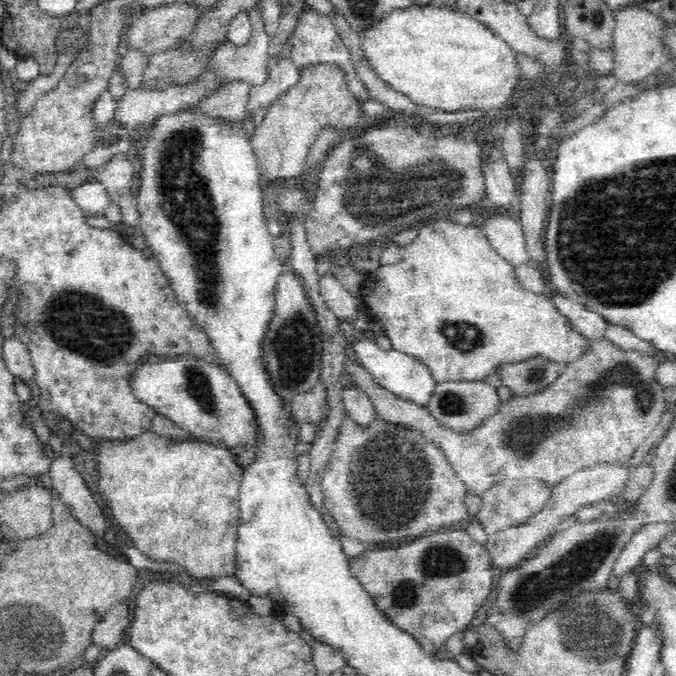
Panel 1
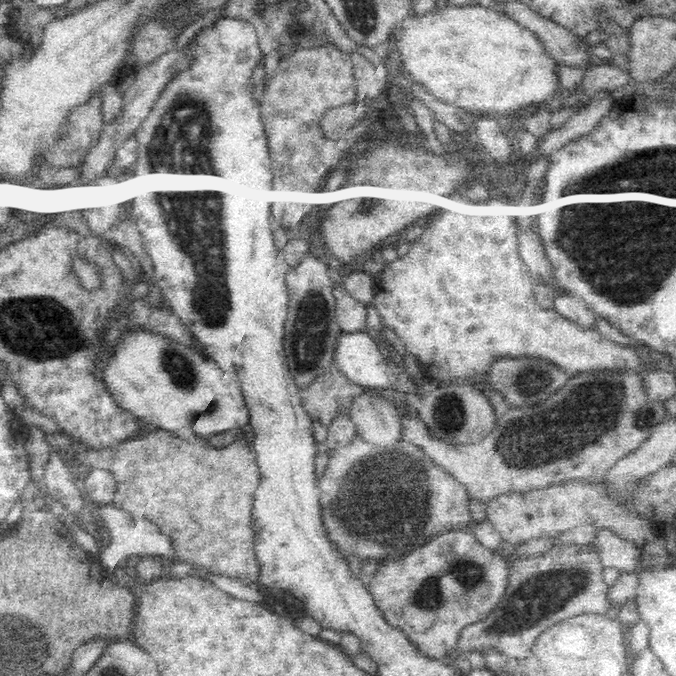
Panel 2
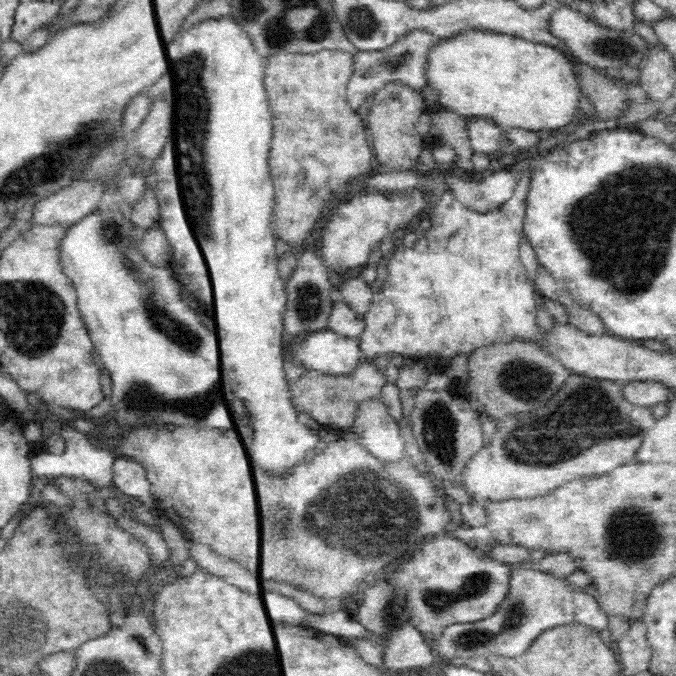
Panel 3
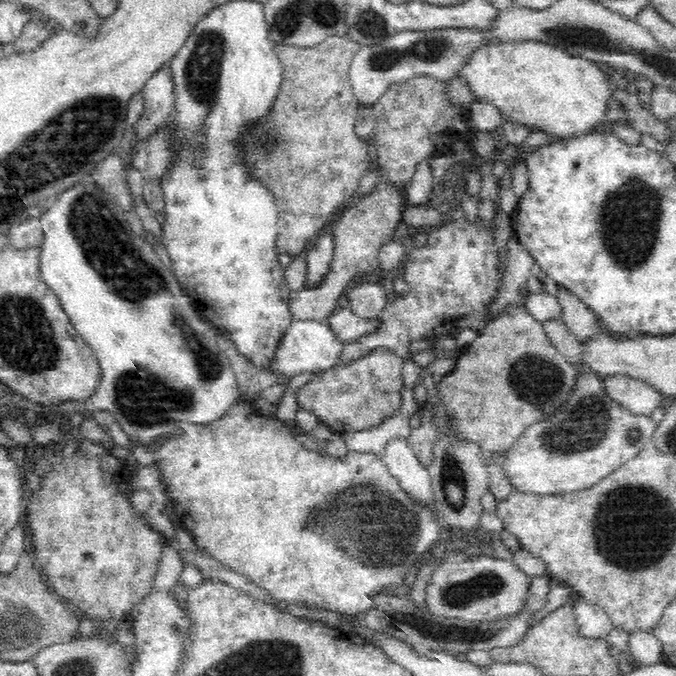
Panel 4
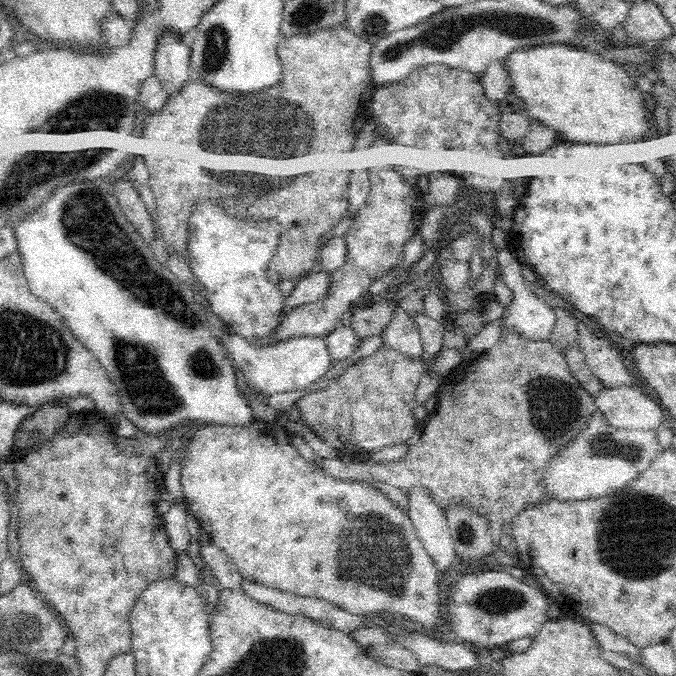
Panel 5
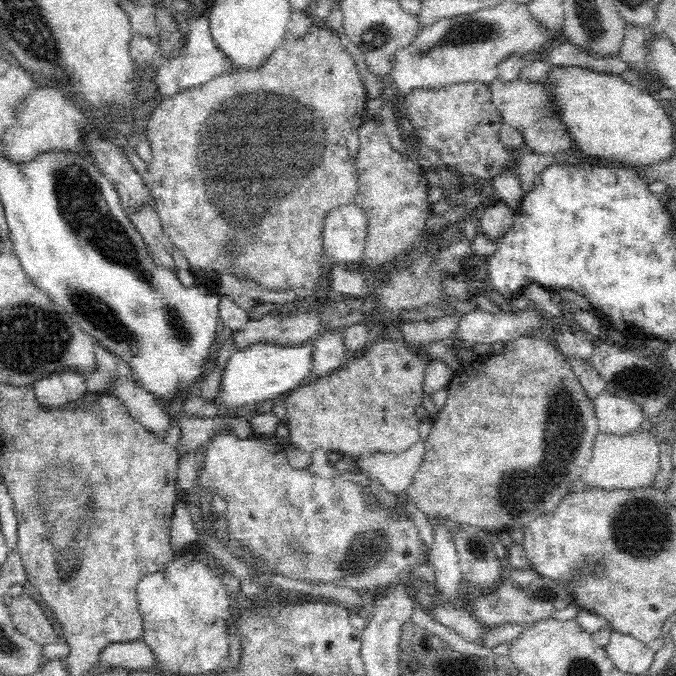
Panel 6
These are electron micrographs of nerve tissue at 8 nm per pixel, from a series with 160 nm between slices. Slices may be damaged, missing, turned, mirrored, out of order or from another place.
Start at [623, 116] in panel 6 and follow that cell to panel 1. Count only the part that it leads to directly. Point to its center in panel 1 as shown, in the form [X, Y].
[441, 59]

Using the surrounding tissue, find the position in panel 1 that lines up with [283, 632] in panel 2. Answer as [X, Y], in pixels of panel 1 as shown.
[280, 630]

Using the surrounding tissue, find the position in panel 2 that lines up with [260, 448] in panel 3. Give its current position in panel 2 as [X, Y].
[274, 447]

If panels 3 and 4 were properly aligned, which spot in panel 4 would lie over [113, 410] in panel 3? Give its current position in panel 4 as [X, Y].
[111, 415]

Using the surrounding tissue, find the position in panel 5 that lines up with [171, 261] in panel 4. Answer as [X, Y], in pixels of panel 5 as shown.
[175, 271]

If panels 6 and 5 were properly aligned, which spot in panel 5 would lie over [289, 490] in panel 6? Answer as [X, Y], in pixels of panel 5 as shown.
[289, 496]

